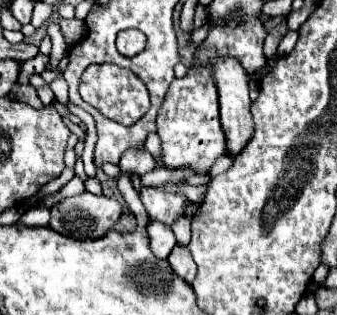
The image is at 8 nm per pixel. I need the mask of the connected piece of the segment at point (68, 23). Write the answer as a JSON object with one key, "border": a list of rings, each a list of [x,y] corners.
{"border":[[[61,18],[61,20],[59,20],[59,26],[61,26],[61,32],[63,32],[65,42],[67,42],[69,46],[75,46],[75,44],[81,40],[83,30],[85,30],[83,20],[75,20],[75,18],[73,18],[73,20]]]}

